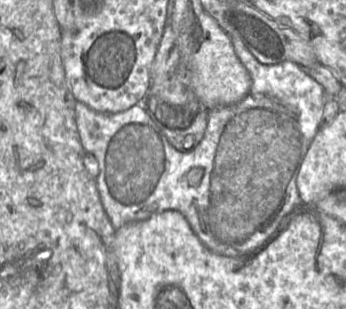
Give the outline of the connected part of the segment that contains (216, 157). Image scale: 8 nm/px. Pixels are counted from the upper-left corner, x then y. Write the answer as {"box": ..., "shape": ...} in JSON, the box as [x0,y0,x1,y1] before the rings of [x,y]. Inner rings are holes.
{"box":[75,36,330,257],"shape":[[[235,36],[229,37],[232,41],[237,57],[251,76],[251,89],[246,97],[238,103],[215,107],[208,110],[207,126],[204,136],[195,149],[190,152],[181,152],[174,148],[142,104],[134,105],[122,112],[109,114],[95,111],[84,103],[76,103],[75,119],[80,140],[86,154],[91,154],[98,162],[99,172],[96,177],[97,189],[103,208],[116,230],[129,222],[145,220],[154,214],[167,210],[176,210],[187,219],[193,232],[209,250],[223,256],[241,257],[248,255],[263,246],[275,233],[283,218],[292,212],[297,206],[302,204],[297,188],[297,176],[304,157],[306,156],[316,133],[321,127],[323,107],[325,101],[330,97],[327,97],[324,88],[308,74],[307,69],[304,69],[291,61],[284,61],[275,65],[261,64],[249,52],[249,50],[246,49],[239,38],[236,38]],[[192,168],[201,168],[204,170],[203,177],[200,183],[196,186],[190,185],[187,180],[187,173]]]}

